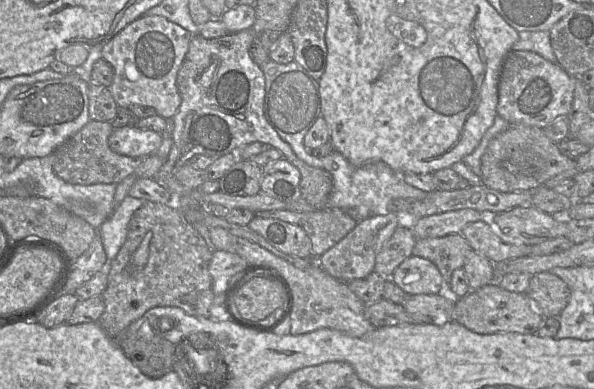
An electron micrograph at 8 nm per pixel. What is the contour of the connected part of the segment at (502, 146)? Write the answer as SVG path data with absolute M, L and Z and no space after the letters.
M516 124L489 142L481 158L481 179L488 188L511 193L534 190L550 178L575 168L576 159L563 155L558 144L546 136L544 128Z

